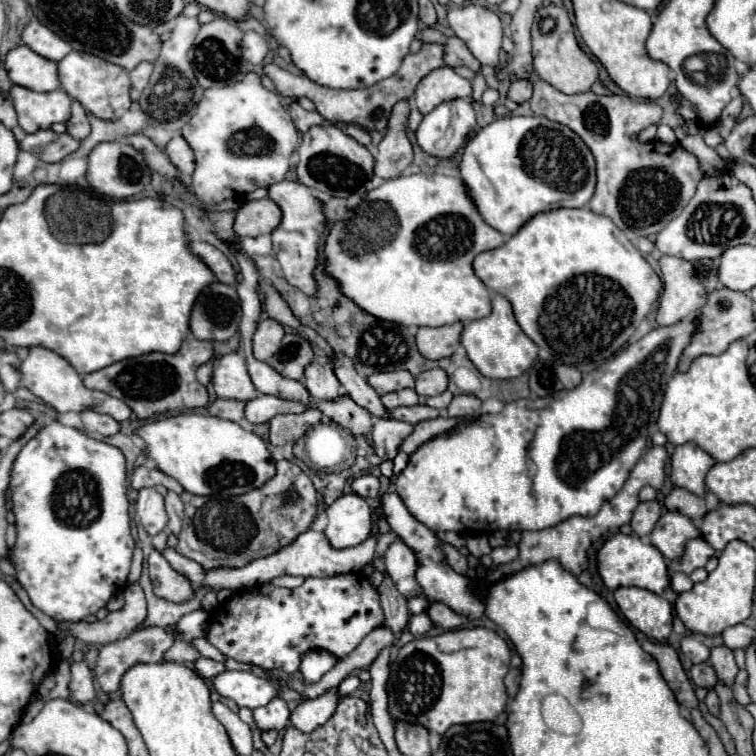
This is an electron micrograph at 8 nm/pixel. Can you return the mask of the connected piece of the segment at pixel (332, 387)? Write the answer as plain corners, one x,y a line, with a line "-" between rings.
315,361
305,369
305,387
313,399
335,401
339,397
341,383
337,381
333,367
325,361

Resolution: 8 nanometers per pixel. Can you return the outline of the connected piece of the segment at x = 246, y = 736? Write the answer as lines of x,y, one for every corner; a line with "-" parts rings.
215,701
213,703
213,715
221,721
221,725
227,729
229,739
239,755
251,755
253,751
253,741
251,741
251,729
247,723
239,719
227,705

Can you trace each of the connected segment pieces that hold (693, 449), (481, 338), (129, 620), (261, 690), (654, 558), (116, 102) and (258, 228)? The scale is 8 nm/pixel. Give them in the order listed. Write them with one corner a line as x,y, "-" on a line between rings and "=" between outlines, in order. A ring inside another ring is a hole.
689,441
683,447
675,447
673,455
671,455
671,481
675,487
687,489
699,497
705,495
705,475
707,471
713,467
713,459
709,457
709,453
705,453
701,447
697,447
697,443
=
493,295
493,311
485,319
477,319
465,325
461,343
473,361
473,365
489,379
515,379
523,375
537,359
537,345
517,325
513,309
503,295
=
129,583
123,591
125,595
125,605
119,611
109,613
103,621
87,623
87,621
77,621
77,623
57,623
57,627
73,639
79,639
83,643
95,643
95,645
105,645
117,639
127,637
133,633
145,619
147,609
145,609
145,595
141,593
139,583
=
223,671
213,679
213,687
219,695
233,699
239,707
247,709
267,705
281,695
281,685
277,681
257,677
249,671
=
617,533
611,539
607,539
597,553
597,563
599,563
599,573
603,577
603,583
609,589
641,587
657,595
663,595
663,591
669,587
669,571
667,571
665,557
661,557
661,551
657,547
643,543
637,535
=
71,51
67,57
63,57
59,61
59,81
69,97
77,99
85,107
85,111
93,113
99,119
119,119
131,107
129,71
109,61
101,61
99,57
93,57
89,53
=
273,199
247,201
235,217
235,233
239,237
257,237
271,233
281,223
281,209

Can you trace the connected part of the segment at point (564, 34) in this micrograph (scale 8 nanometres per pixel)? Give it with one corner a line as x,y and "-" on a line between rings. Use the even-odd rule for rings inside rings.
547,5
541,7
535,15
535,23
533,23
533,67
537,71
537,75
547,81
549,85
553,85
557,91
573,95
573,93
585,93
591,89
591,85
599,79
599,69
597,65
581,51
581,47
575,41
575,33
573,33
573,25
569,15
565,13
563,7
559,5
-
551,17
555,21
555,27
549,33
541,31
541,21

